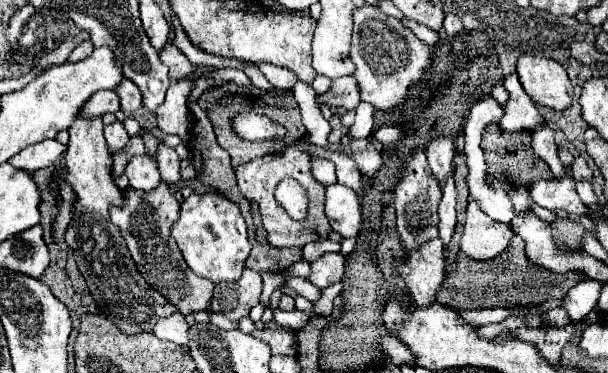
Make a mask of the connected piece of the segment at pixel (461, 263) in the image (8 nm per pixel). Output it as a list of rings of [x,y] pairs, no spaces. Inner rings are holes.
[[[514,235],[512,243],[498,257],[488,261],[478,261],[468,255],[458,255],[456,271],[448,273],[444,287],[444,305],[460,311],[460,309],[486,309],[486,307],[516,307],[516,305],[536,305],[548,299],[564,297],[578,281],[584,281],[582,271],[568,273],[550,273],[544,267],[532,265],[524,253],[524,241],[520,235]],[[516,287],[516,289],[514,289]],[[538,287],[538,293],[532,289]]]

